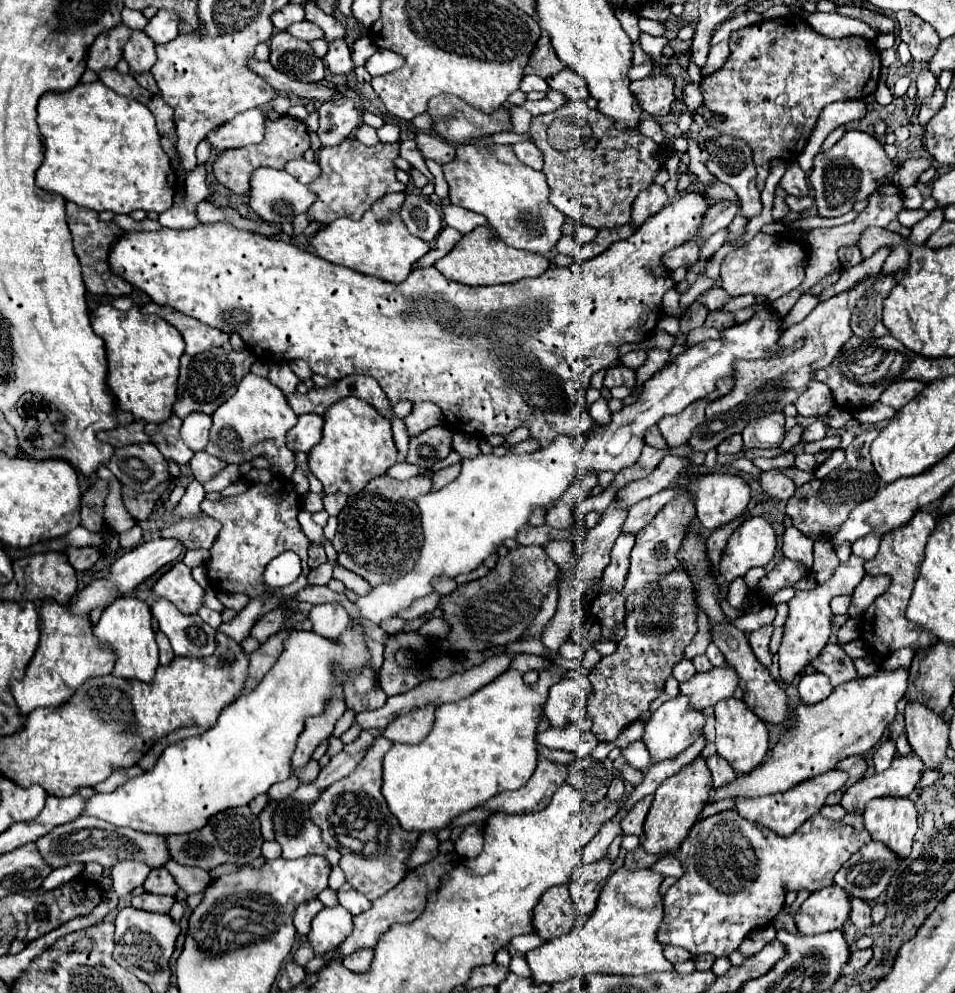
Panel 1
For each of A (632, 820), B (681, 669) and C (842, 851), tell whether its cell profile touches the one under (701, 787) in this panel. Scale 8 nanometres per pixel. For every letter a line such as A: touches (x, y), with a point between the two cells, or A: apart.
A: touches (647, 812)
B: apart
C: touches (685, 836)

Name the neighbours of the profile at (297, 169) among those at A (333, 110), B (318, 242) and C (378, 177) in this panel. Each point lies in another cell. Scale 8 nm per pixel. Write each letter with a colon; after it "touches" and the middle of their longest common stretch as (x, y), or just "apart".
A: apart
B: apart
C: touches (320, 173)

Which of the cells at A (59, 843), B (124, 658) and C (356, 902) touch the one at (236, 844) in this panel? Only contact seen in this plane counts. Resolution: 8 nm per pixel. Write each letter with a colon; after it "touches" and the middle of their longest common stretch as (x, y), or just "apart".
A: touches (168, 848)
B: apart
C: apart

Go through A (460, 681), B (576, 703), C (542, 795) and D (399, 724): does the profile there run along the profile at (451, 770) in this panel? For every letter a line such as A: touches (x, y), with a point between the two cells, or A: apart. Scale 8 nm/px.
A: touches (475, 691)
B: touches (548, 692)
C: touches (512, 789)
D: touches (425, 737)

